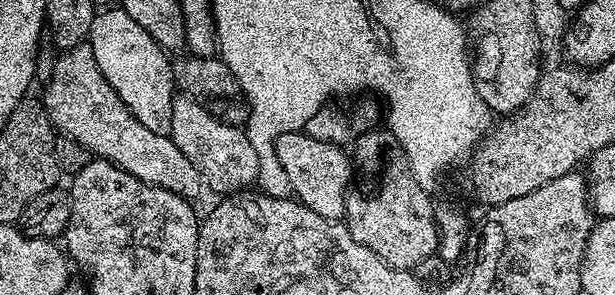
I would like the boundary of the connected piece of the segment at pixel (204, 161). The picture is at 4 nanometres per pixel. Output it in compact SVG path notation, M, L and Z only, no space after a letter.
M176 99L169 135L171 141L177 146L177 150L181 150L181 154L185 154L185 158L193 162L200 177L206 183L208 180L219 194L250 189L260 179L256 141L250 140L243 128L235 128L233 125L219 121L198 99Z

